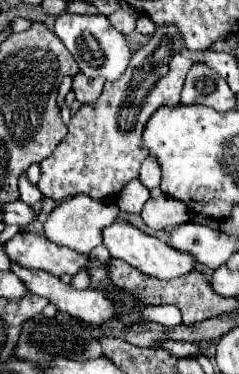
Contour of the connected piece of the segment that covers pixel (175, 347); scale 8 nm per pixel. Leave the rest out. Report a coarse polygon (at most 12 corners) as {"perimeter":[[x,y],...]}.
{"perimeter":[[167,340],[159,348],[175,356],[201,356],[195,342]]}

